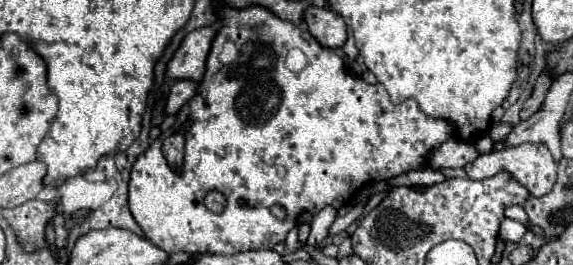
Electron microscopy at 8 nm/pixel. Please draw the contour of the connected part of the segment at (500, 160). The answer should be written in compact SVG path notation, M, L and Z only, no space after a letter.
M523 143L519 147L507 147L507 149L497 151L497 153L479 155L479 159L469 163L465 167L465 171L467 171L467 175L471 179L487 179L487 177L497 175L499 171L507 171L533 197L543 197L545 193L549 193L553 189L553 185L555 185L555 179L557 179L557 165L555 165L551 153L547 151L545 143Z

